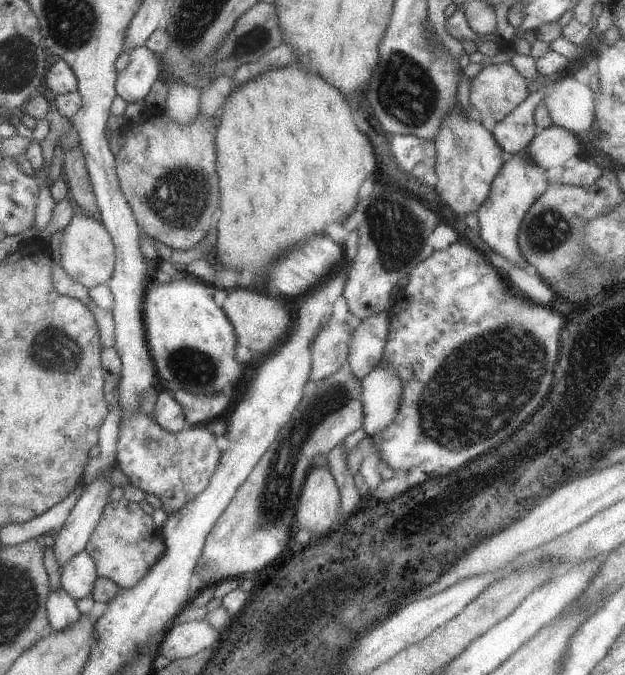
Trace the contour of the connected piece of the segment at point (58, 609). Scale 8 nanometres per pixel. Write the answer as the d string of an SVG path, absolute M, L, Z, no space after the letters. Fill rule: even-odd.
M61 588L53 591L49 590L45 601L48 631L57 632L57 630L65 630L79 618L80 614L75 602L76 600L73 600Z

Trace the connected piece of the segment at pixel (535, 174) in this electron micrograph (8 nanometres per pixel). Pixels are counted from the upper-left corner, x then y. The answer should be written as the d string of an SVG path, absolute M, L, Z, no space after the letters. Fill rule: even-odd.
M521 152L510 155L503 160L503 166L497 170L495 178L489 186L489 194L481 206L475 210L478 222L478 236L484 246L493 253L499 254L505 259L503 268L525 268L525 260L521 258L519 246L517 246L517 228L525 211L537 200L537 197L548 187L546 171L541 166L535 166L529 162Z

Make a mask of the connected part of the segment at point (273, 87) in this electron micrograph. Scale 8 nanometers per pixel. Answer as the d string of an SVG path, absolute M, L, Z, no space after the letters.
M295 63L287 64L283 68L269 68L267 72L251 78L249 82L243 82L235 86L229 92L213 116L215 122L215 132L213 132L213 143L215 146L215 172L217 176L217 188L219 192L219 206L215 217L215 257L219 260L223 269L237 268L237 270L251 270L251 272L265 272L269 262L277 262L285 250L293 250L293 246L301 246L301 242L307 242L313 234L323 234L328 225L338 225L347 210L353 206L353 198L357 200L357 193L365 177L373 176L375 160L373 160L373 149L369 143L368 137L355 128L351 110L353 107L341 96L337 88L329 86L321 76L309 74L307 70L301 70Z

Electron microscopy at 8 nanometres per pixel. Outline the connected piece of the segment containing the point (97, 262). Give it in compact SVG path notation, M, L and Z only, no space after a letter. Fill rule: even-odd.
M73 215L63 227L59 238L59 263L65 274L86 289L106 284L114 269L114 248L111 237L100 220Z

